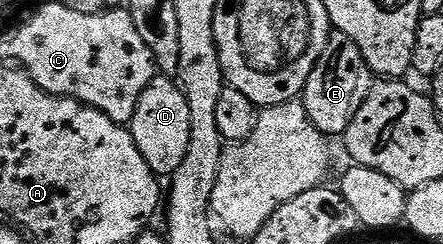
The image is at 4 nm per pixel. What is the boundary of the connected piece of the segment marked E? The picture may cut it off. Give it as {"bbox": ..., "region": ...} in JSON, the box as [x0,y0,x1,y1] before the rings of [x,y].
{"bbox":[300,32,372,136],"region":[[[334,32],[331,33],[316,68],[312,68],[312,76],[308,76],[308,84],[300,95],[300,101],[320,133],[342,136],[352,124],[356,112],[360,112],[371,85],[372,75],[360,48],[356,48],[356,44],[348,40],[348,36]]]}

